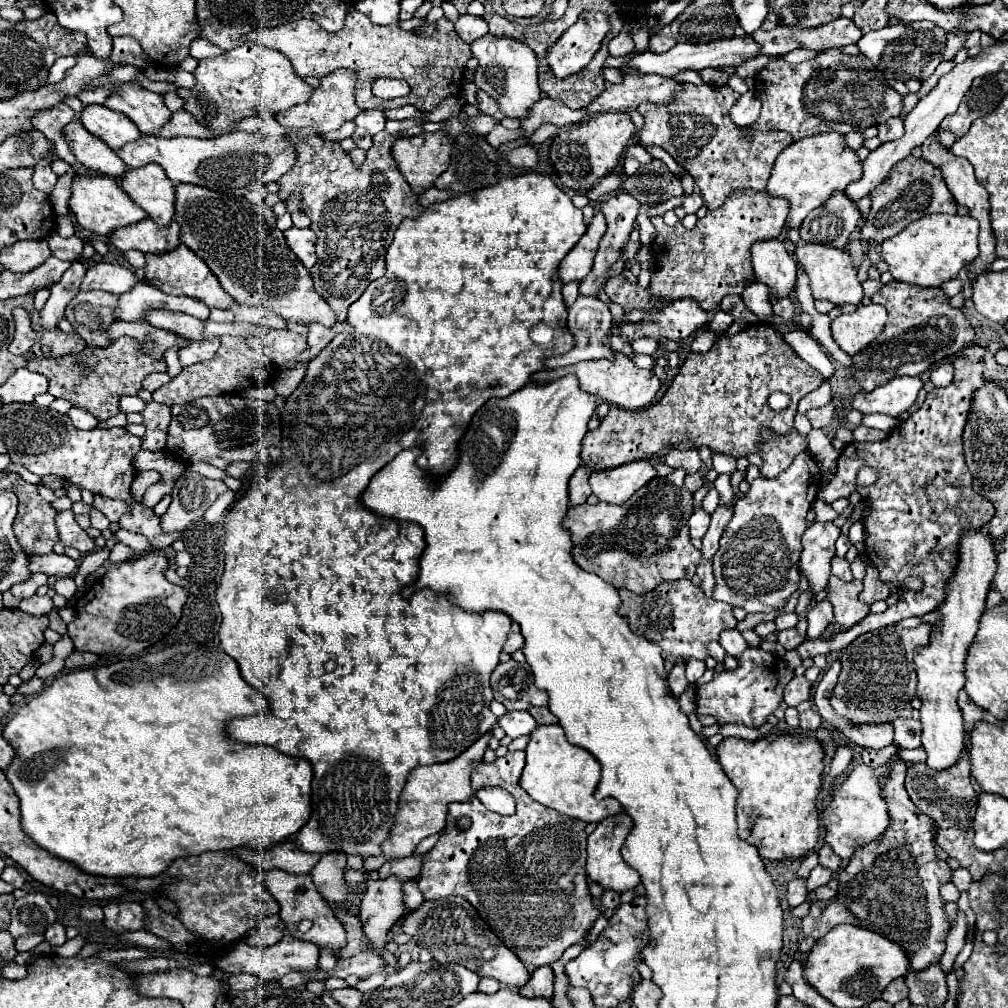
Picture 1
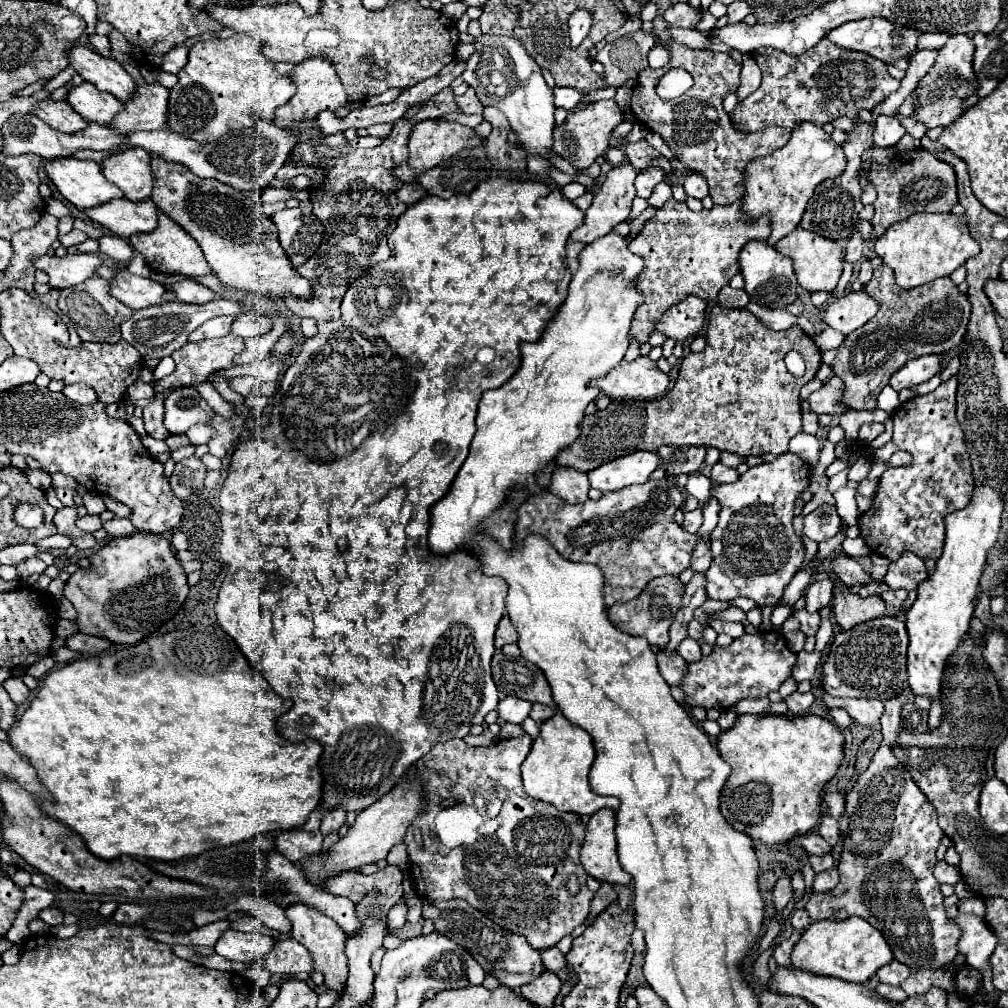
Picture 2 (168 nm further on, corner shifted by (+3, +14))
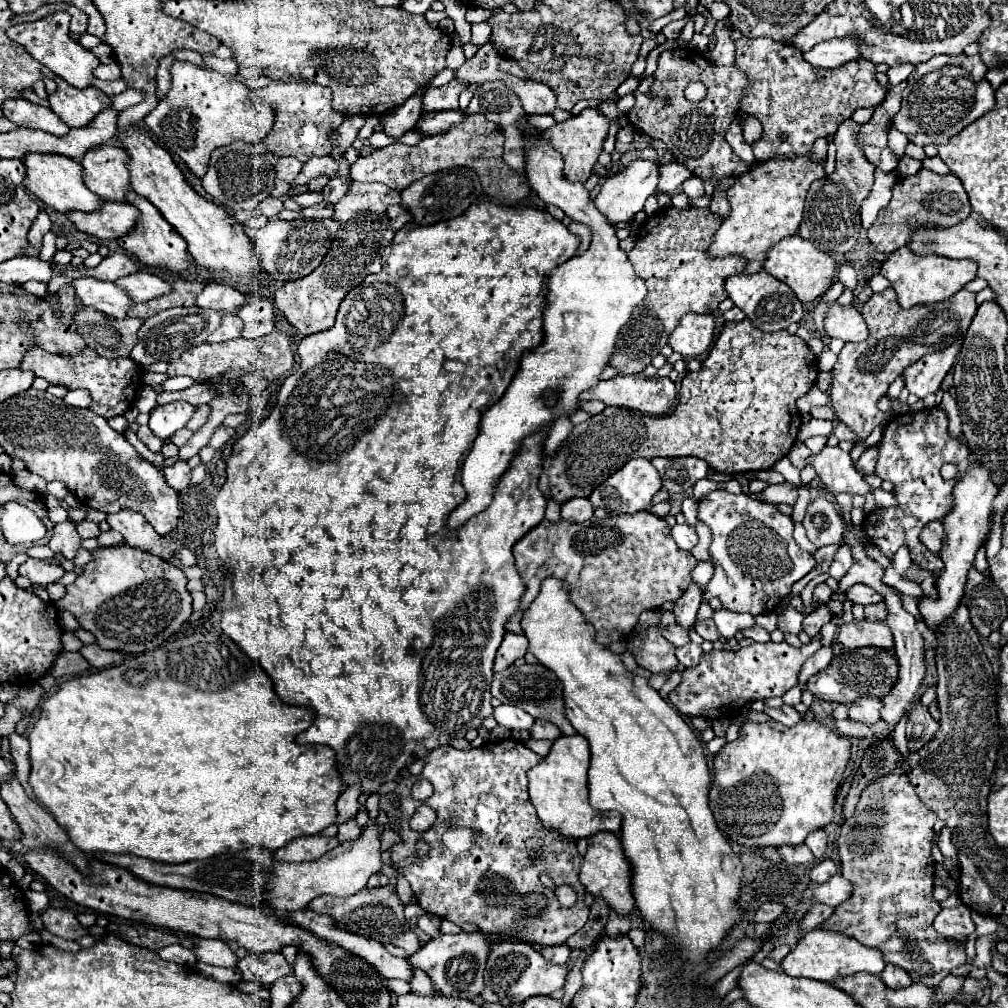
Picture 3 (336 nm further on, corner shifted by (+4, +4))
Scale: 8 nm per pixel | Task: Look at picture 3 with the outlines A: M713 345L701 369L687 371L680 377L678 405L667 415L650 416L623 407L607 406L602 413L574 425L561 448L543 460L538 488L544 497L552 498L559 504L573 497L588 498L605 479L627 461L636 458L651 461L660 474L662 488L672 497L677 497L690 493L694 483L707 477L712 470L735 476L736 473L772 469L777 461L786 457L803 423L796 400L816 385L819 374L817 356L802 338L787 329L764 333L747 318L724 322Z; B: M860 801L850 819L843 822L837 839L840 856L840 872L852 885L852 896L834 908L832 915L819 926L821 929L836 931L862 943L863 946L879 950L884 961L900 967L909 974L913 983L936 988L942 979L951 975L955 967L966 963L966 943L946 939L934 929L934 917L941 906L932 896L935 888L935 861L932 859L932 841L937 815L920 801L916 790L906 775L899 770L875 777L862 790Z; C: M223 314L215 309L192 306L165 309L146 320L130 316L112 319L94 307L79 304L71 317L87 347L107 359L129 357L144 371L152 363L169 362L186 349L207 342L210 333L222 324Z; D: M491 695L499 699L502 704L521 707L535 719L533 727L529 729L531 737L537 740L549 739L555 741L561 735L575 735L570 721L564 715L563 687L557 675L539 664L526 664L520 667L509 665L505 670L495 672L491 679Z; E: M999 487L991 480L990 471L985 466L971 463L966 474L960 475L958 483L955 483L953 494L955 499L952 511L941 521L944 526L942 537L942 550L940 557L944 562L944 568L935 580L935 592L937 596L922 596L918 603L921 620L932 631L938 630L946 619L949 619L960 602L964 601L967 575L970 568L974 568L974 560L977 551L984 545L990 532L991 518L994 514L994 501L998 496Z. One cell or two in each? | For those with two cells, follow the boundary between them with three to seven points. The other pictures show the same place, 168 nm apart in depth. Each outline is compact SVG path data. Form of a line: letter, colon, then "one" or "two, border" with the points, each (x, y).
A: two, border (650, 460), (655, 457), (698, 456), (708, 465), (710, 470)
B: one
C: two, border (144, 320), (137, 330), (136, 341), (129, 352), (129, 356)
D: two, border (535, 720), (538, 718), (549, 720), (561, 734)
E: one

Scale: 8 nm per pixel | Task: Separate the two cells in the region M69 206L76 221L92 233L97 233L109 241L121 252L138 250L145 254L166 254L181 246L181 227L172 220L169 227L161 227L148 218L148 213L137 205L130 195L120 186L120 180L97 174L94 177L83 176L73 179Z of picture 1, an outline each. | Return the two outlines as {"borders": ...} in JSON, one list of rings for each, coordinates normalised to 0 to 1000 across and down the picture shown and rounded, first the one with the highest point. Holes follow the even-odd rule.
{"borders":[[[[101,173],[93,174],[93,176],[75,175],[70,186],[69,210],[74,213],[75,219],[80,225],[103,236],[108,236],[108,233],[121,225],[131,224],[147,216],[147,211],[136,203],[129,193],[125,192],[125,189],[119,185],[119,179],[113,178],[113,176]]],[[[146,216],[113,229],[108,239],[120,250],[137,248],[144,252],[165,252],[180,244],[180,225],[174,218],[168,225],[160,225],[153,217]]]]}

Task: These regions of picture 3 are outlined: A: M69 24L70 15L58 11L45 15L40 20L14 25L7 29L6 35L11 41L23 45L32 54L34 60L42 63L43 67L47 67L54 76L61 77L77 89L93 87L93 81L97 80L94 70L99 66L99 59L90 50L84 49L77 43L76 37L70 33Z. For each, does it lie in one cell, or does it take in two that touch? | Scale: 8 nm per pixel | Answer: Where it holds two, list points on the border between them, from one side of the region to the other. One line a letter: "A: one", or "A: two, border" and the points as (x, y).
A: one

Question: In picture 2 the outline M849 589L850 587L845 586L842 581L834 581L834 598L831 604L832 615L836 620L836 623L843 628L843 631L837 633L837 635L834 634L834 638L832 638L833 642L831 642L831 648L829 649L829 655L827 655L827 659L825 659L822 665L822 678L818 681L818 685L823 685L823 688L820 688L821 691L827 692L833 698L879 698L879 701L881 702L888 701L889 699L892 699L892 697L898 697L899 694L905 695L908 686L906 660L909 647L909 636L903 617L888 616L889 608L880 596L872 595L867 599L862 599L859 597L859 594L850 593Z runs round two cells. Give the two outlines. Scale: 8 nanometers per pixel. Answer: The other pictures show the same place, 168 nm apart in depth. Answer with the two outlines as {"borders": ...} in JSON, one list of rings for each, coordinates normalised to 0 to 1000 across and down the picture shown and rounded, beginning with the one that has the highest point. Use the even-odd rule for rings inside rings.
{"borders":[[[[827,576],[825,610],[836,625],[847,624],[850,620],[859,619],[859,616],[881,611],[882,603],[873,591],[855,594],[852,589],[843,588],[842,584],[835,576]]],[[[878,611],[859,616],[847,624],[836,625],[825,633],[822,650],[816,658],[815,673],[812,680],[816,680],[814,686],[820,687],[826,692],[872,692],[878,696],[900,686],[900,645],[902,631],[896,612]]]]}

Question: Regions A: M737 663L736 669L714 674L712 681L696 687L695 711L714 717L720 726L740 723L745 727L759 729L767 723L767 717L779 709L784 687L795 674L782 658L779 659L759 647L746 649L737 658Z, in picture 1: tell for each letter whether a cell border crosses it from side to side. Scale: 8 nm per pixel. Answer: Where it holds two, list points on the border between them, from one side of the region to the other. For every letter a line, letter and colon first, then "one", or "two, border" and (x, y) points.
A: one

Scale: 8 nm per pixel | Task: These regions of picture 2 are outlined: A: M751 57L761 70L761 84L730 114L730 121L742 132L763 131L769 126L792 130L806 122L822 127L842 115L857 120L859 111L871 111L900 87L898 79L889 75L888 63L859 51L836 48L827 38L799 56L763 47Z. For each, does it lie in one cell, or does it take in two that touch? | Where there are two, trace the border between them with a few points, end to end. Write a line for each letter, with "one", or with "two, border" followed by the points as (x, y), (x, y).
A: one

